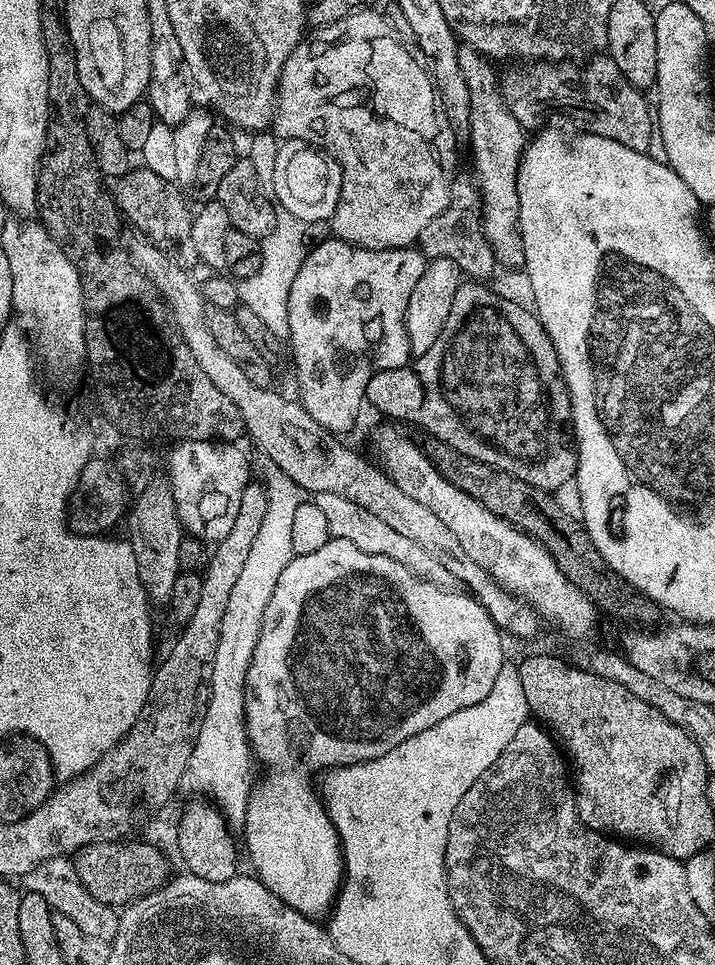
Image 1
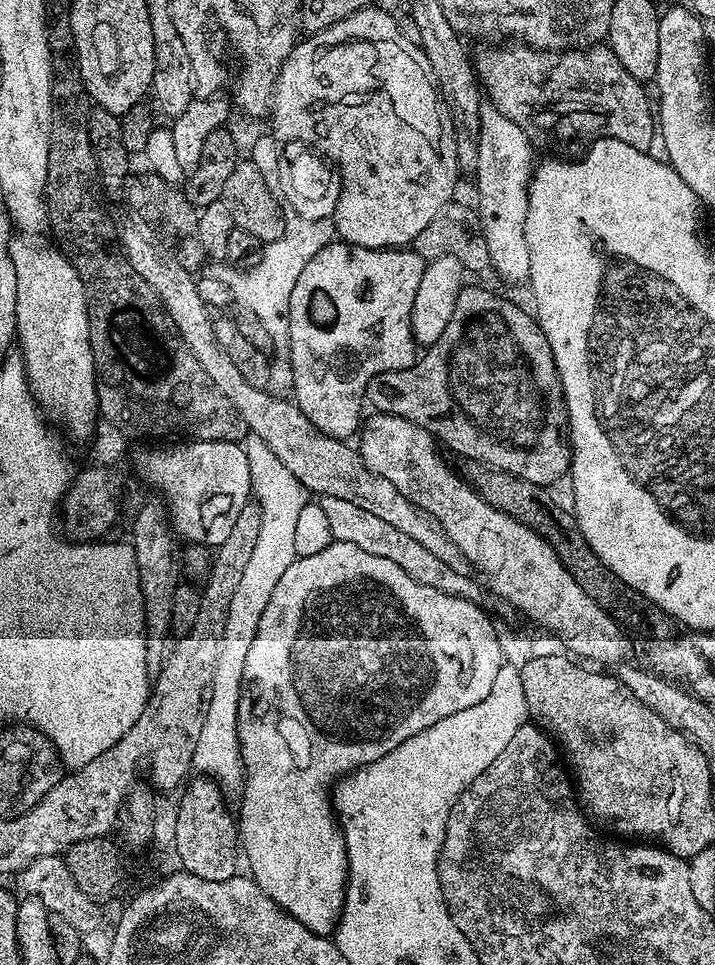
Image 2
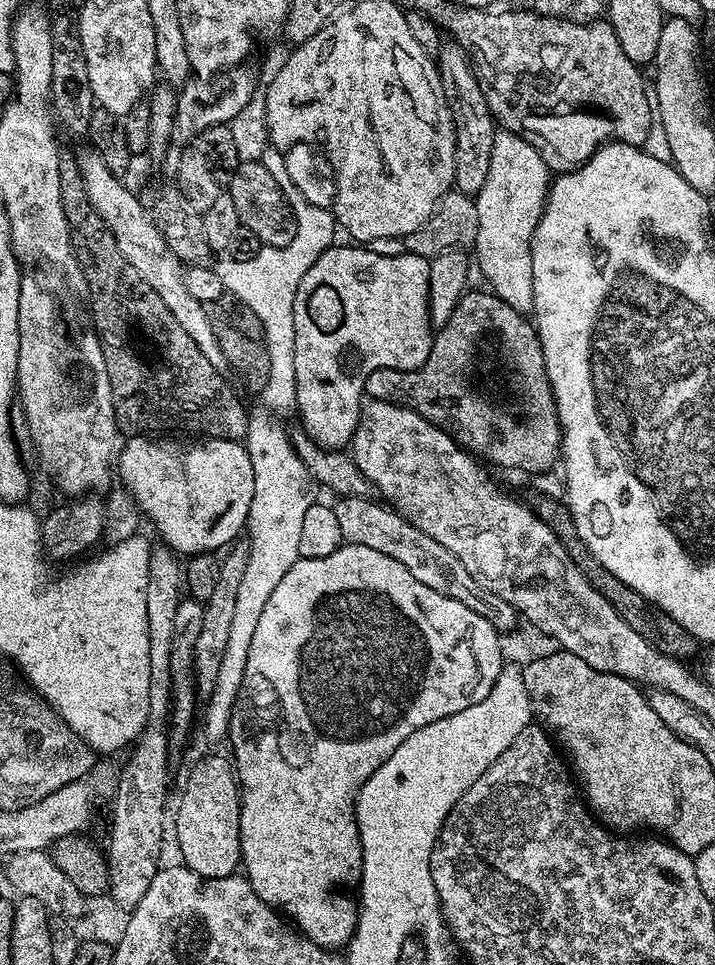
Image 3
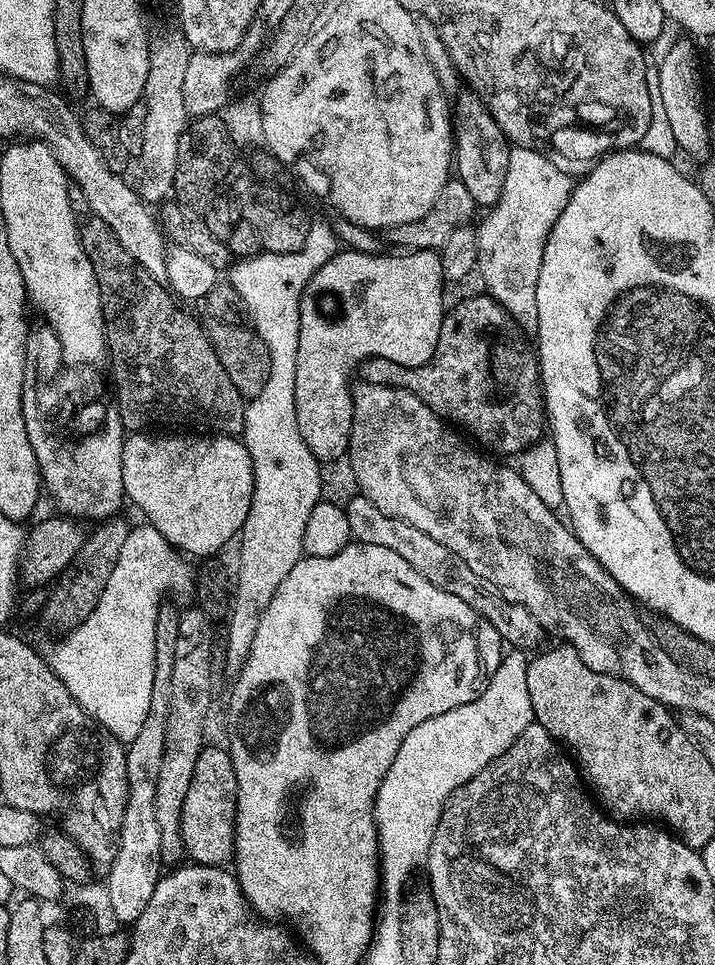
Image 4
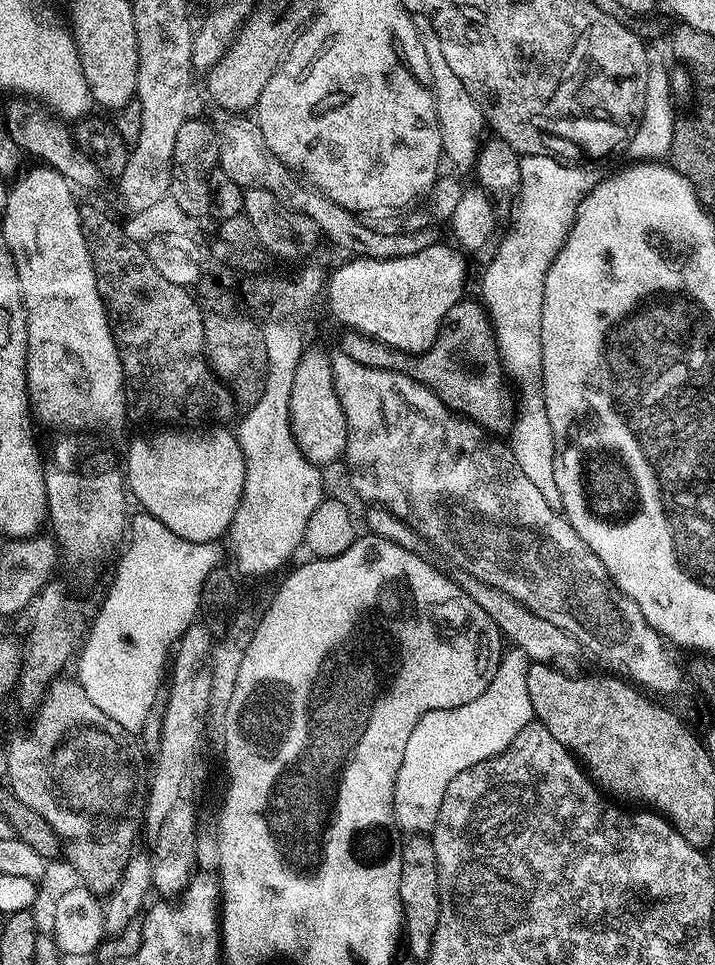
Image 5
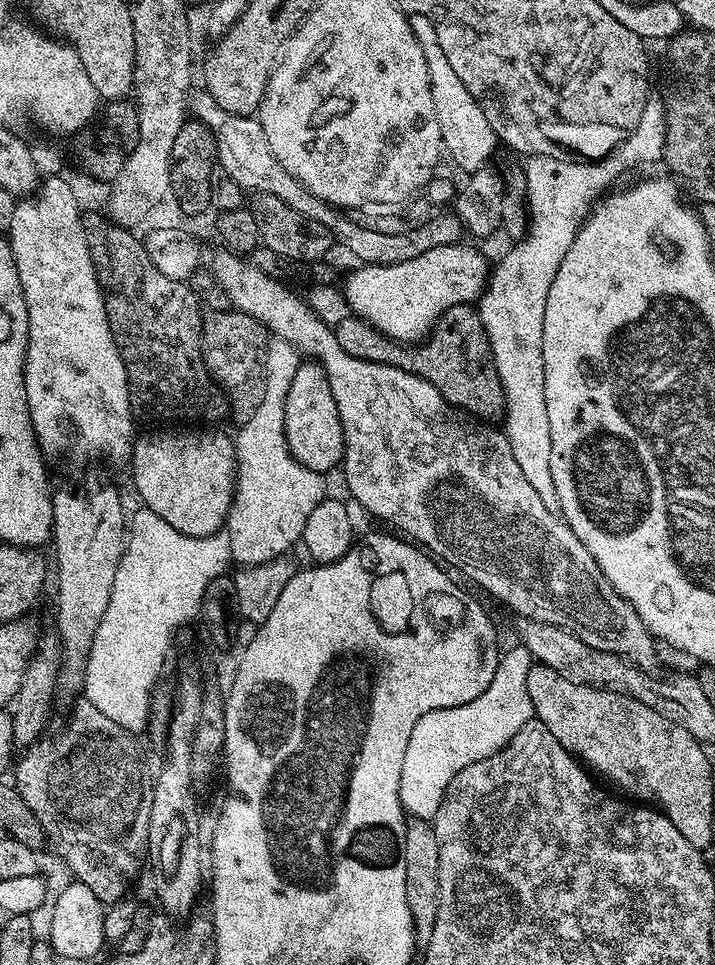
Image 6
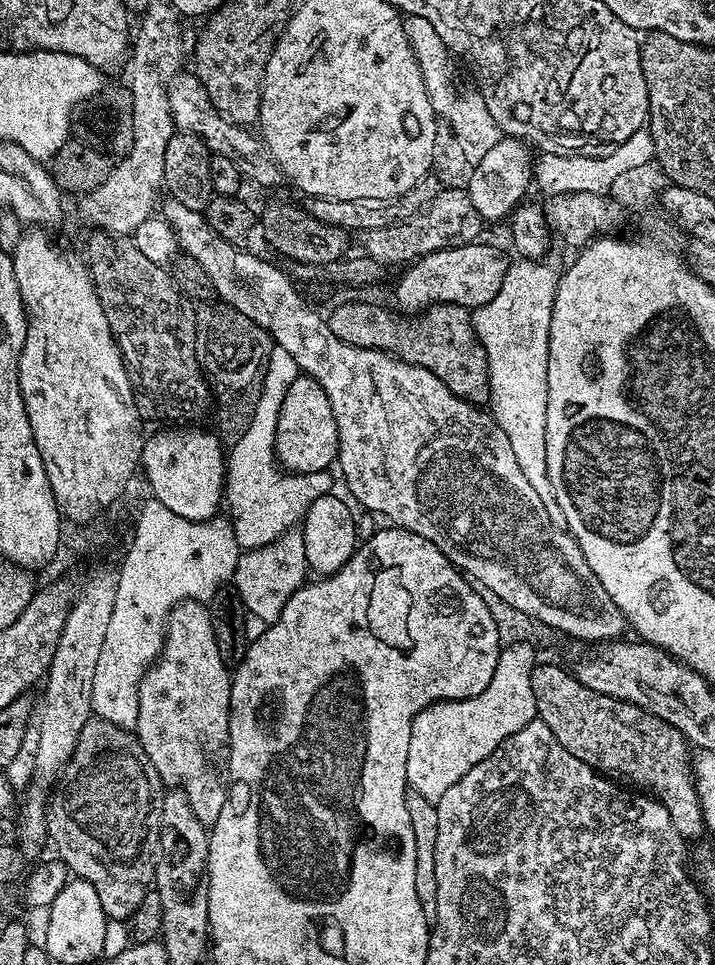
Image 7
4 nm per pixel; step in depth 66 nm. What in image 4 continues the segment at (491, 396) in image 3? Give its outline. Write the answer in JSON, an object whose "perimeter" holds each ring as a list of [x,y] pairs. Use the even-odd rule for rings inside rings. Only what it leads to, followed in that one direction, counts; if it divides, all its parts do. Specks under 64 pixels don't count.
{"perimeter":[[[492,294],[484,295],[488,296],[468,296],[465,300],[458,301],[453,308],[451,305],[444,313],[438,346],[430,362],[407,369],[406,374],[400,374],[404,376],[391,377],[390,383],[394,388],[405,388],[422,398],[422,402],[426,402],[430,410],[438,413],[441,420],[451,422],[457,429],[463,430],[477,445],[485,444],[480,446],[493,448],[496,452],[519,454],[535,444],[546,432],[540,365],[537,353],[530,344],[528,349],[521,329],[510,319],[499,299]]]}

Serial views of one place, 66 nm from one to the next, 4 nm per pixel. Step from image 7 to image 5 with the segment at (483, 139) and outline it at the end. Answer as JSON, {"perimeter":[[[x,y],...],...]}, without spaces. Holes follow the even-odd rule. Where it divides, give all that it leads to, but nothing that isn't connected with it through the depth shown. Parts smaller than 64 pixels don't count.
{"perimeter":[[[425,45],[424,62],[428,66],[430,78],[430,86],[435,97],[435,108],[438,114],[438,122],[440,128],[440,137],[442,138],[442,146],[445,159],[448,159],[460,169],[468,171],[475,165],[476,156],[478,154],[480,144],[480,130],[484,128],[483,113],[480,108],[470,98],[469,92],[466,90],[458,76],[454,74],[454,70],[446,63],[446,56],[443,49],[433,45]]]}

